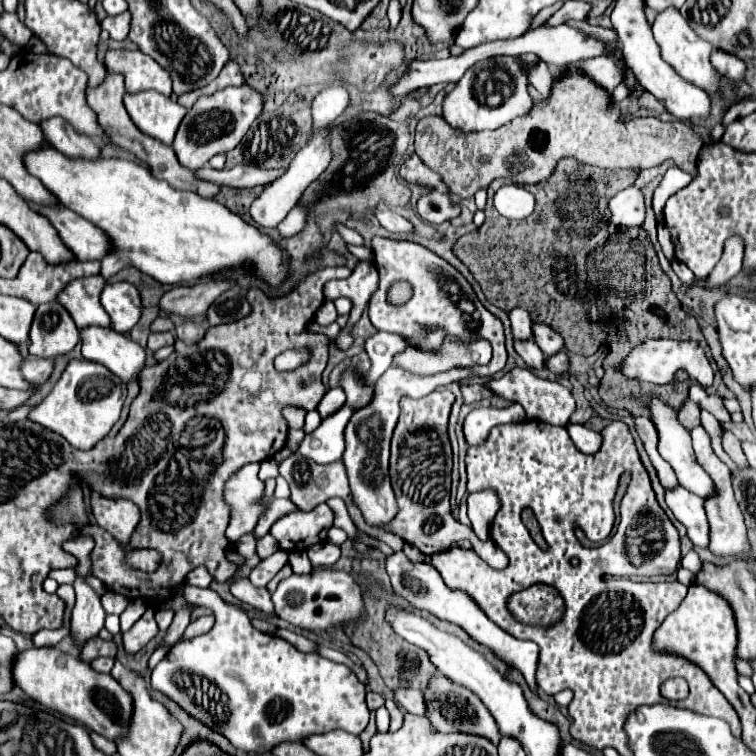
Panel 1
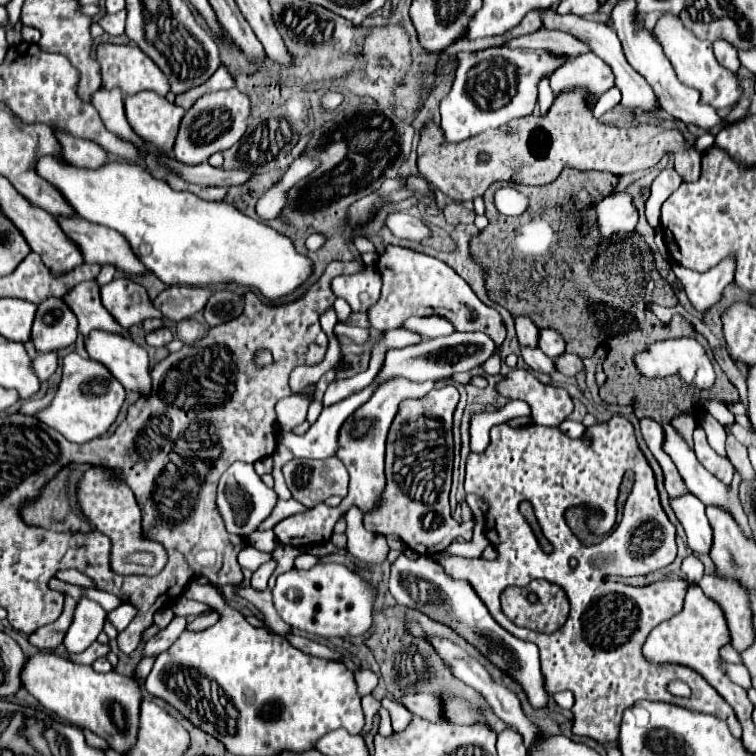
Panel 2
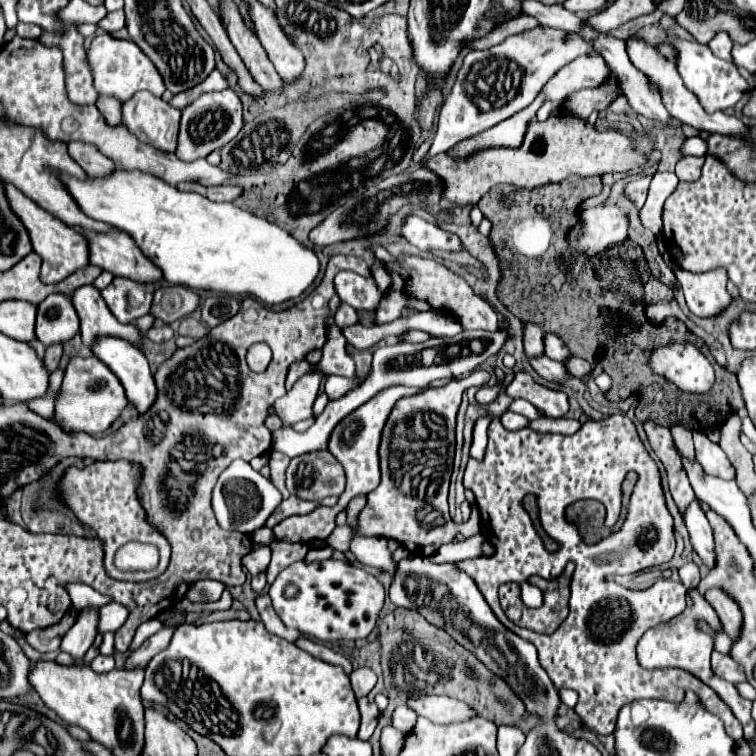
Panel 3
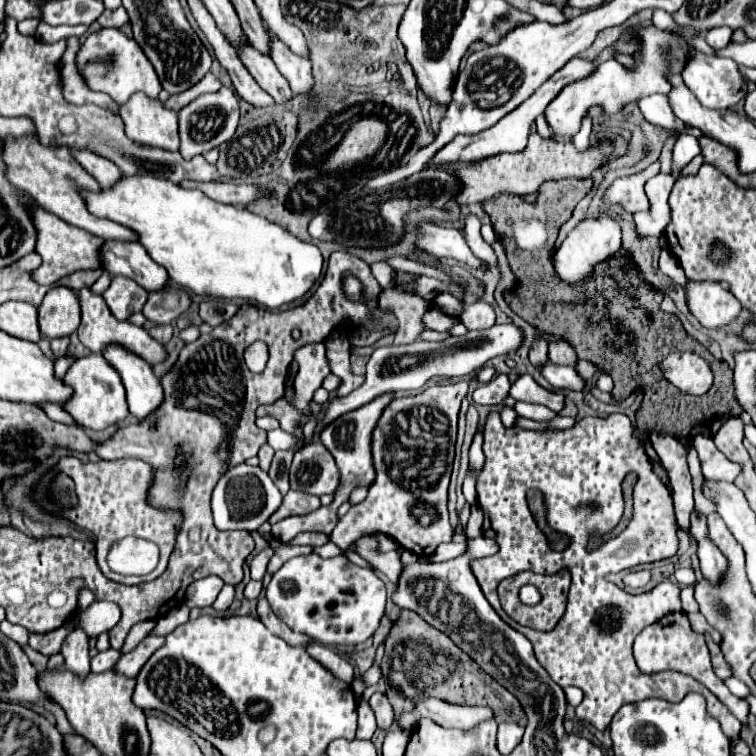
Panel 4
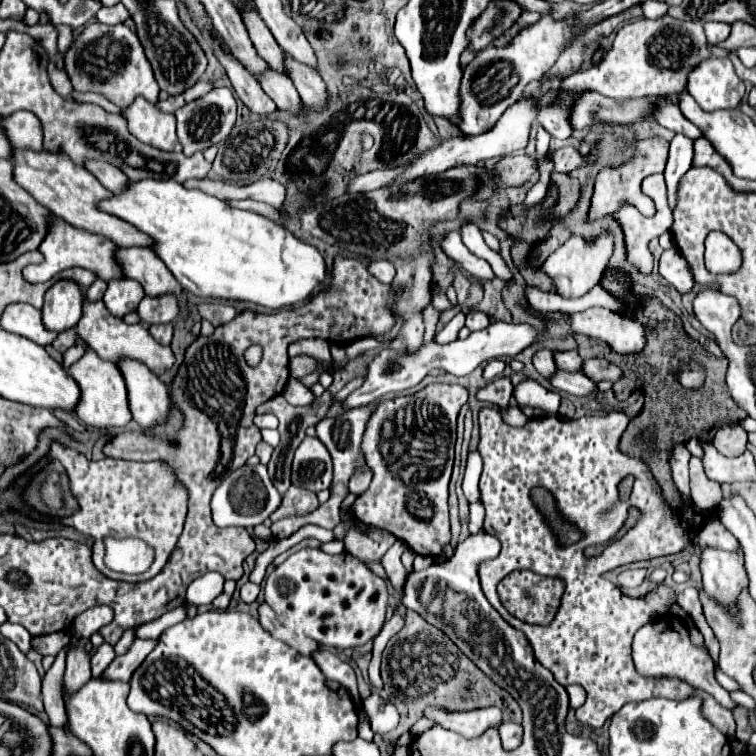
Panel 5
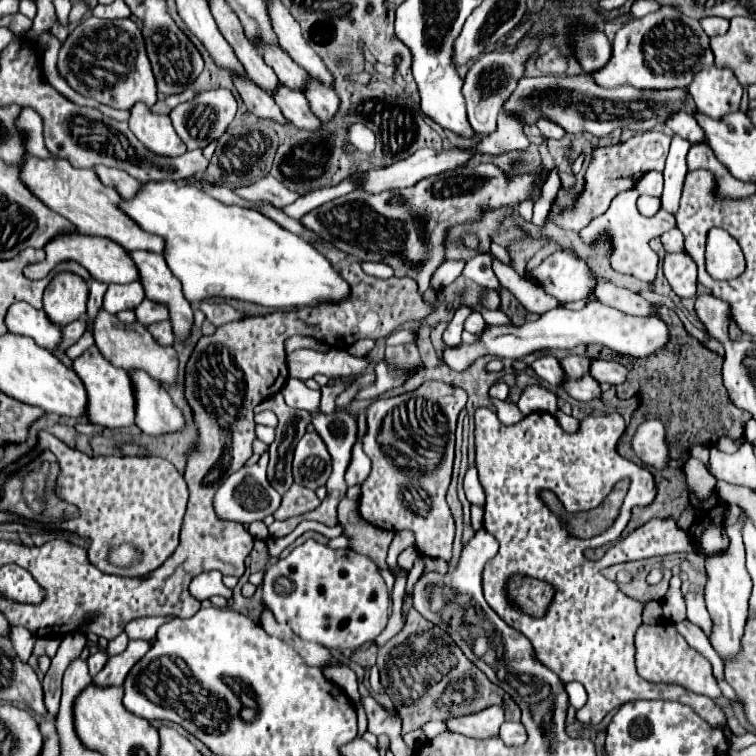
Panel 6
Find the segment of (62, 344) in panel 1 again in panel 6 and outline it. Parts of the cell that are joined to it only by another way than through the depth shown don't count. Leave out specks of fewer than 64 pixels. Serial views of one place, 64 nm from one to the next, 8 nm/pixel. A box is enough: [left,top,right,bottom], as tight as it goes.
[44,272,88,328]

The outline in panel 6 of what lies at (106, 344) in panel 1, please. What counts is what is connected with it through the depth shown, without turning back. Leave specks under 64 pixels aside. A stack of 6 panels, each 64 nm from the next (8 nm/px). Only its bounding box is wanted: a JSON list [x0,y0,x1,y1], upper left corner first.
[130,370,184,434]

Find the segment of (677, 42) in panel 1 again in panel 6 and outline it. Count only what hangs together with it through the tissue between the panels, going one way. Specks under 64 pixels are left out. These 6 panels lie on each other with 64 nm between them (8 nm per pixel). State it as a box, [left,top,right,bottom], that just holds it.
[688,66,744,118]

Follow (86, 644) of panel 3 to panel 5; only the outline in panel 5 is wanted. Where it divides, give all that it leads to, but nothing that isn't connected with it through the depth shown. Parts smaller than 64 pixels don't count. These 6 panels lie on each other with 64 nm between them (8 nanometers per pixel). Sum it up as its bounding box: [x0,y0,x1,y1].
[64,640,92,690]

